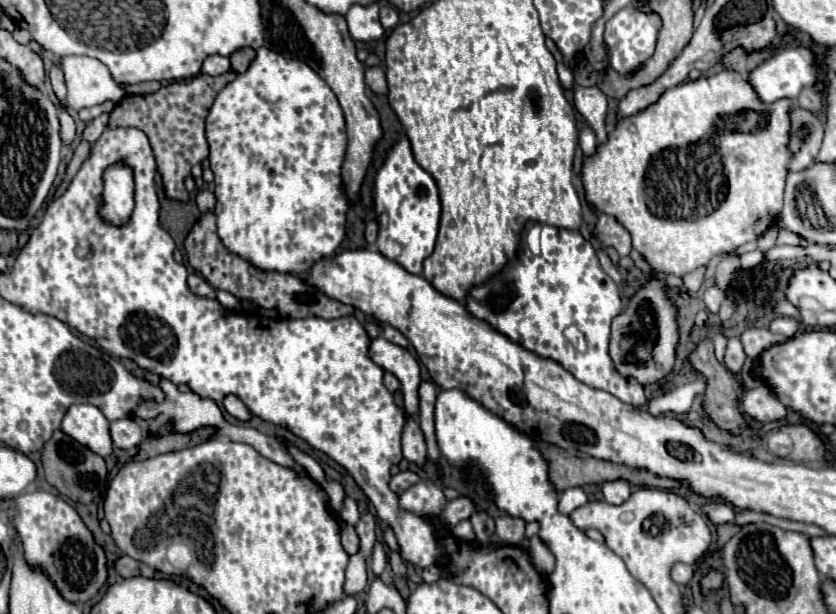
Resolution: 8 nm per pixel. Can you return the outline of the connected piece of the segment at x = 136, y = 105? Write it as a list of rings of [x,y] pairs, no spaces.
[[[199,73],[197,77],[189,81],[179,81],[179,83],[169,83],[161,87],[155,93],[147,95],[125,95],[115,109],[109,113],[109,129],[115,127],[137,127],[141,129],[153,147],[153,155],[157,161],[157,171],[163,177],[163,187],[165,195],[169,199],[177,201],[187,201],[189,193],[183,185],[185,177],[191,173],[191,167],[201,163],[209,155],[209,145],[205,139],[205,117],[207,111],[215,99],[215,95],[233,79],[235,73],[225,73],[219,77],[211,77],[205,73]]]

